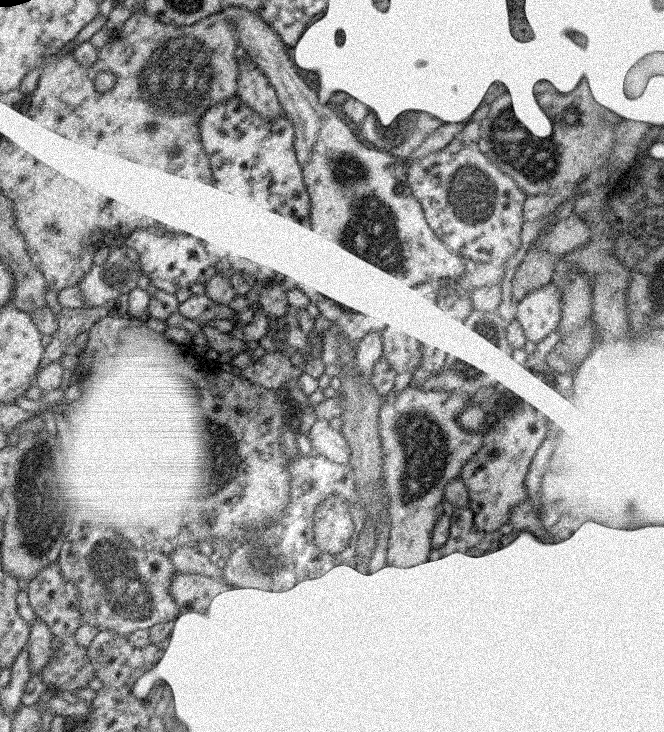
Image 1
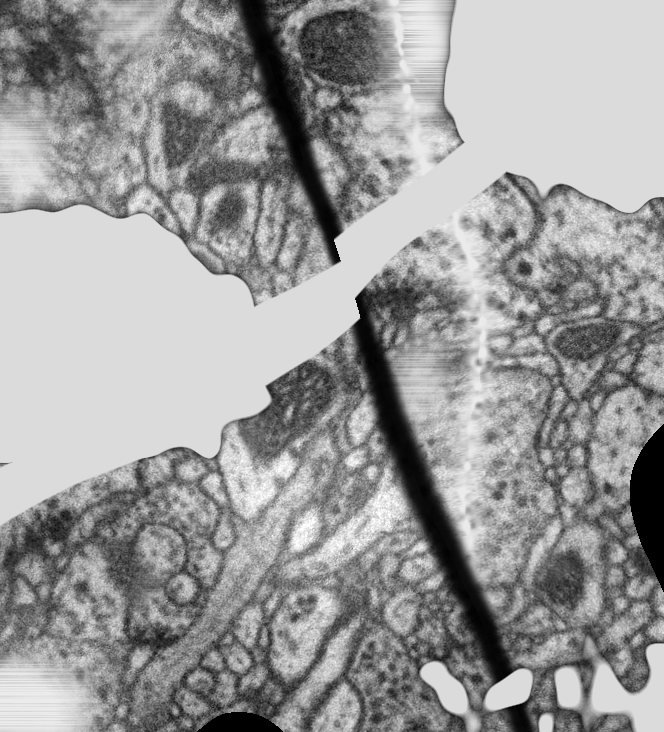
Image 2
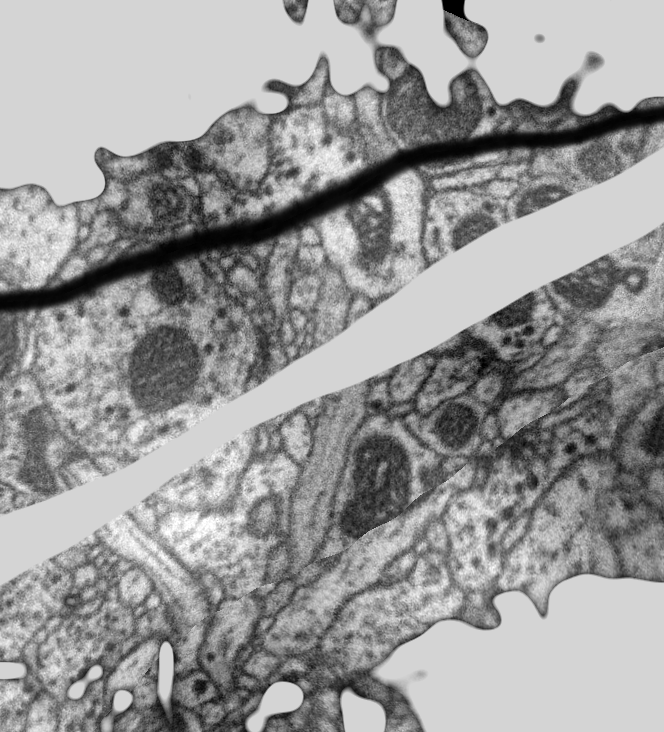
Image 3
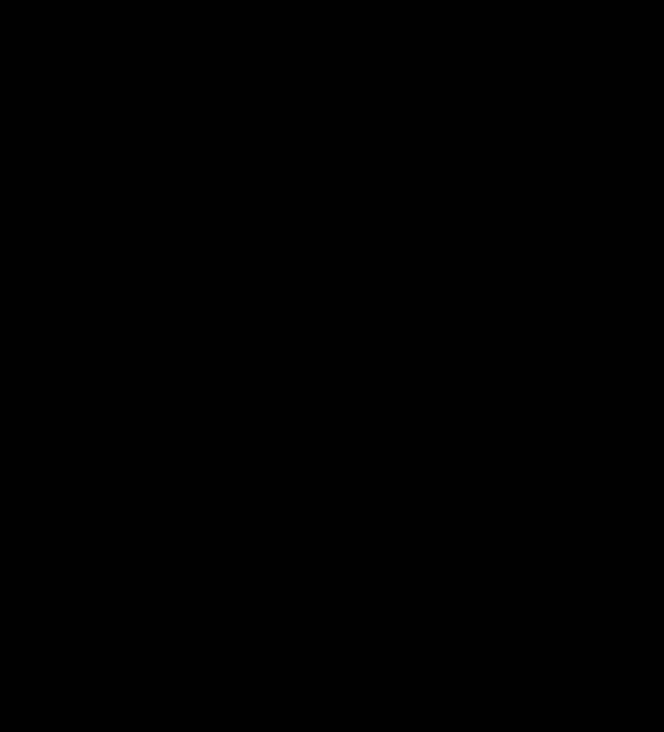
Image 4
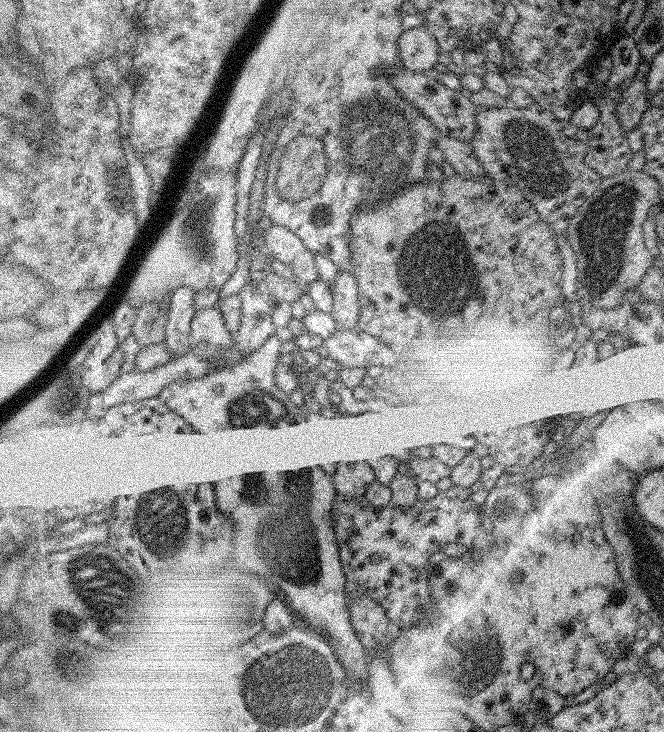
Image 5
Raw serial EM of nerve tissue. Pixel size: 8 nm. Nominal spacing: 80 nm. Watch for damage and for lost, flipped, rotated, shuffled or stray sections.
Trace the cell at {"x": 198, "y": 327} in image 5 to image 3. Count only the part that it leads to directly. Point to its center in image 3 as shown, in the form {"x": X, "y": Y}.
{"x": 411, "y": 368}

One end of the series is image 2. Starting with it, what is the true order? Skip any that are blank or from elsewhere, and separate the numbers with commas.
2, 3, 1, 5

